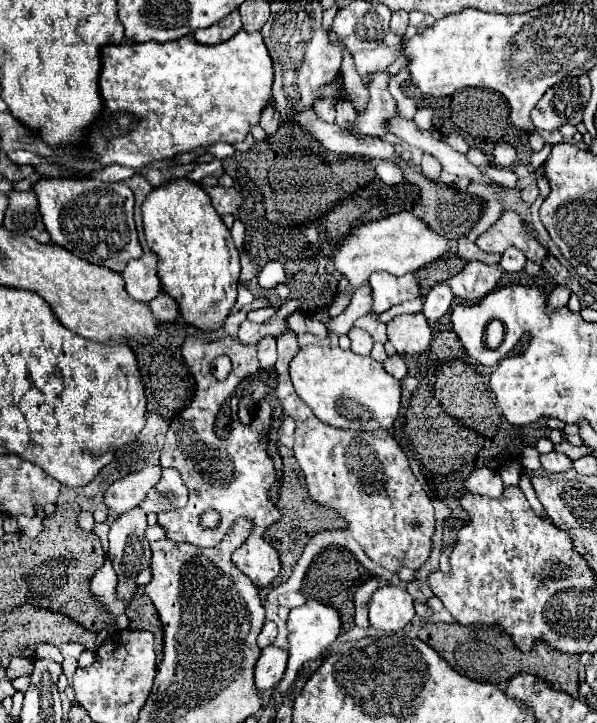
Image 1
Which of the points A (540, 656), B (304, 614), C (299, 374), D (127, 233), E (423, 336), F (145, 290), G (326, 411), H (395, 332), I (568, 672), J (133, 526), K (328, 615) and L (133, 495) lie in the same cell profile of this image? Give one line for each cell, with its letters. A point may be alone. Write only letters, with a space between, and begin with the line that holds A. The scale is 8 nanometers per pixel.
A I
B K
C G
D
E H
F
J
L

